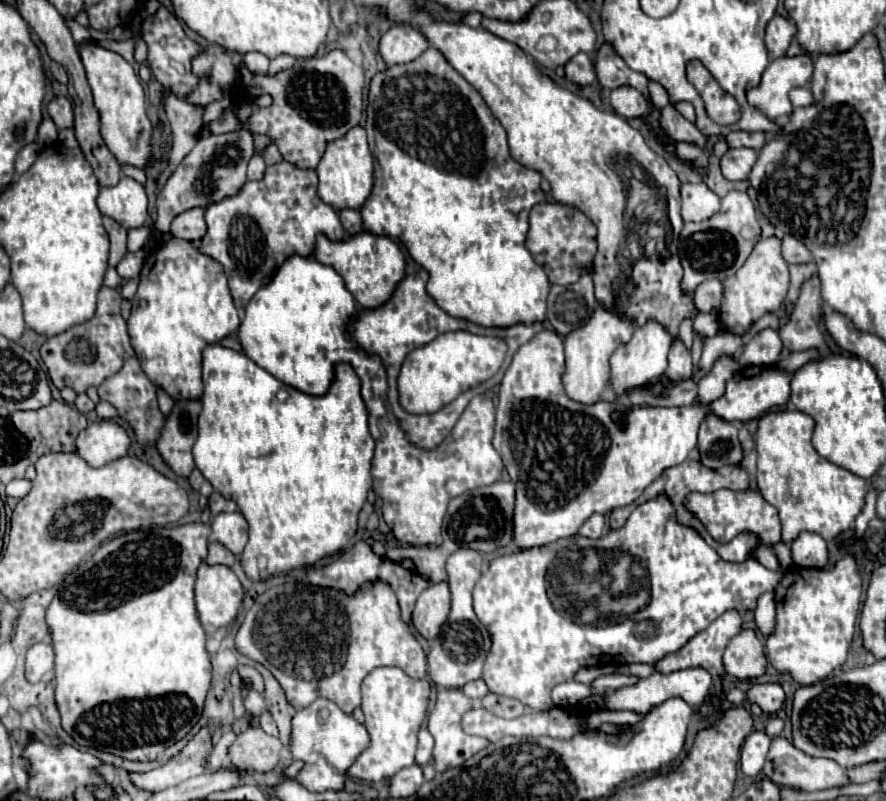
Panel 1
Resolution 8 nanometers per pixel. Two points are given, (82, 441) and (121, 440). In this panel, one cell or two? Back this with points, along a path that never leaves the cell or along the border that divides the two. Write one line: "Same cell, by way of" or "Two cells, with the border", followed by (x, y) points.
Same cell, by way of (119, 439)

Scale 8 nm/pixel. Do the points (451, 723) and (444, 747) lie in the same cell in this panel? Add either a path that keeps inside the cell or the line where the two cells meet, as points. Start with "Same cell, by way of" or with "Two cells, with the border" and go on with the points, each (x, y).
Same cell, by way of (446, 735)

